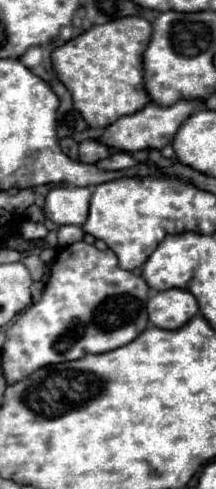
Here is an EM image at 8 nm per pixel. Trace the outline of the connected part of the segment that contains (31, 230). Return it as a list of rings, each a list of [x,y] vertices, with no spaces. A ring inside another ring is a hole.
[[[21,222],[19,232],[25,240],[41,240],[47,236],[47,228],[41,222]]]

